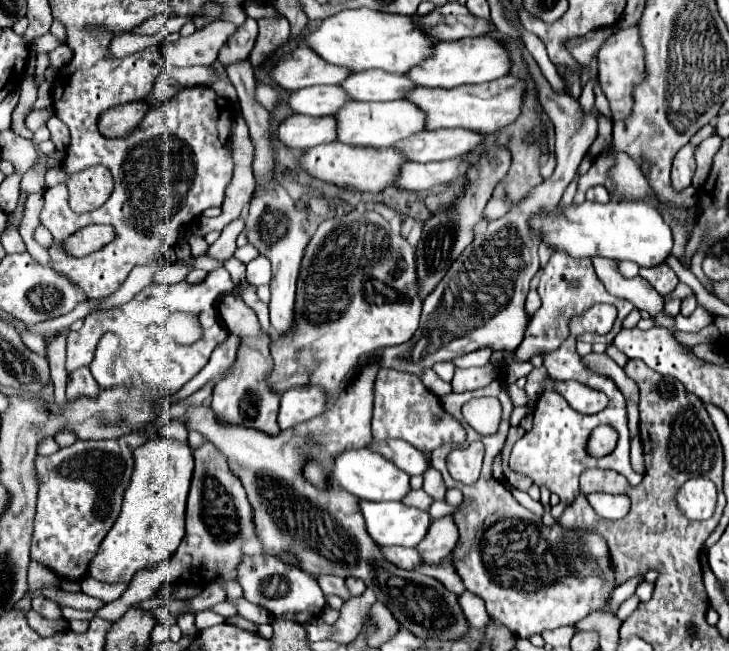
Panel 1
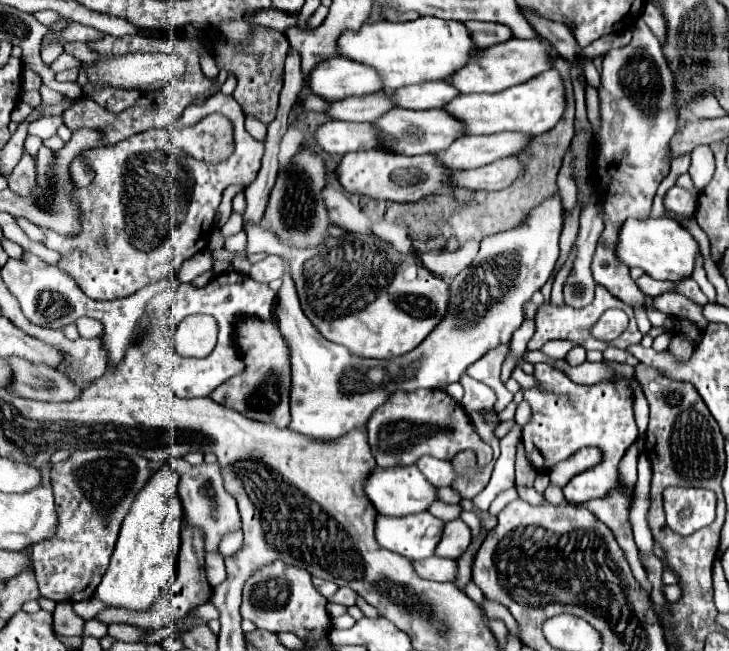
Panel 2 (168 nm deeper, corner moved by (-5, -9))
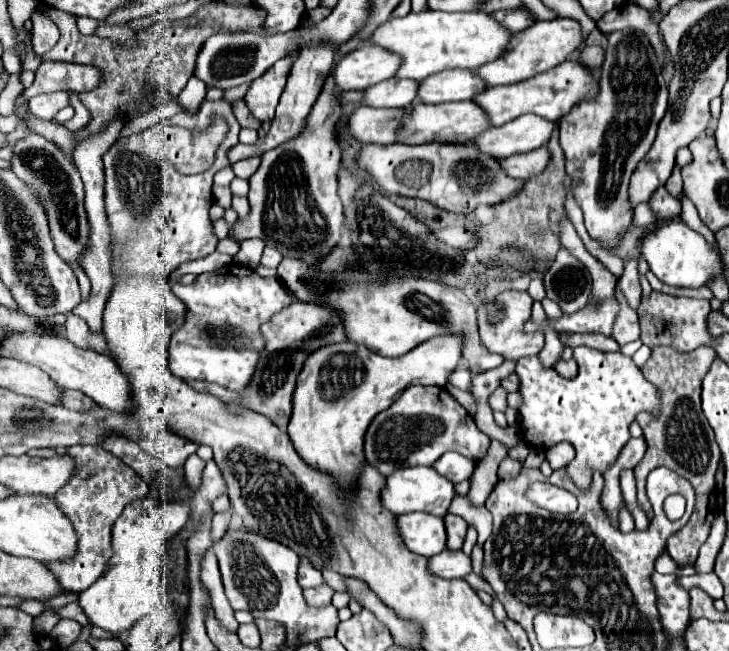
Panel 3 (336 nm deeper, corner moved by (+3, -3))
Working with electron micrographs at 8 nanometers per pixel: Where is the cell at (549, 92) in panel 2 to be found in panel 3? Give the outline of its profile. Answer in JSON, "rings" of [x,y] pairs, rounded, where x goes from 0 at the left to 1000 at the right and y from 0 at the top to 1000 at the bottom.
{"rings":[[[776,92],[768,101],[763,101],[752,111],[735,114],[735,117],[730,117],[724,123],[716,123],[711,129],[675,132],[675,135],[664,138],[661,144],[656,144],[650,151],[650,157],[658,160],[667,169],[675,194],[689,194],[689,190],[705,184],[716,175],[724,175],[724,172],[738,175],[749,184],[768,184],[790,160],[796,160],[801,154],[812,154],[812,151],[818,151],[818,144],[820,144],[818,117],[807,104],[801,104],[801,98],[796,98],[793,92]]]}

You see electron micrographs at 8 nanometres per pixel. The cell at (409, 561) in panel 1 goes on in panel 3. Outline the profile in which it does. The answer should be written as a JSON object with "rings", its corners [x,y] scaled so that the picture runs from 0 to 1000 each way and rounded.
{"rings":[[[609,845],[590,857],[587,873],[604,888],[636,888],[647,879],[647,863],[634,845]]]}

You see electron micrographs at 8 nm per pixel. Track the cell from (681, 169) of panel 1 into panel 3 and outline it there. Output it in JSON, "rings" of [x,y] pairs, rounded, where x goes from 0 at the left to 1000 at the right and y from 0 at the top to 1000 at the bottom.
{"rings":[[[905,286],[894,304],[892,304],[892,320],[905,332],[905,338],[922,338],[933,332],[933,310],[925,307],[911,286]]]}

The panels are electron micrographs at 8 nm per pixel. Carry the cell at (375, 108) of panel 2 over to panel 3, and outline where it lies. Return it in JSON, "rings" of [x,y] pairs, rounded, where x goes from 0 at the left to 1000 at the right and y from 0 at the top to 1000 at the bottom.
{"rings":[[[532,120],[516,132],[508,132],[499,138],[499,157],[502,163],[516,166],[554,166],[571,154],[576,126],[573,123],[549,123],[549,120]]]}

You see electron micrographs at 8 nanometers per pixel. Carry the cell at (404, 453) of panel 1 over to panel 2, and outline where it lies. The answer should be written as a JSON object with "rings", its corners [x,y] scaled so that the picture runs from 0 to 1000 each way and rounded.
{"rings":[[[582,700],[582,704],[573,704],[571,716],[587,734],[587,740],[593,740],[595,747],[617,747],[617,740],[623,737],[620,713],[612,707]]]}

